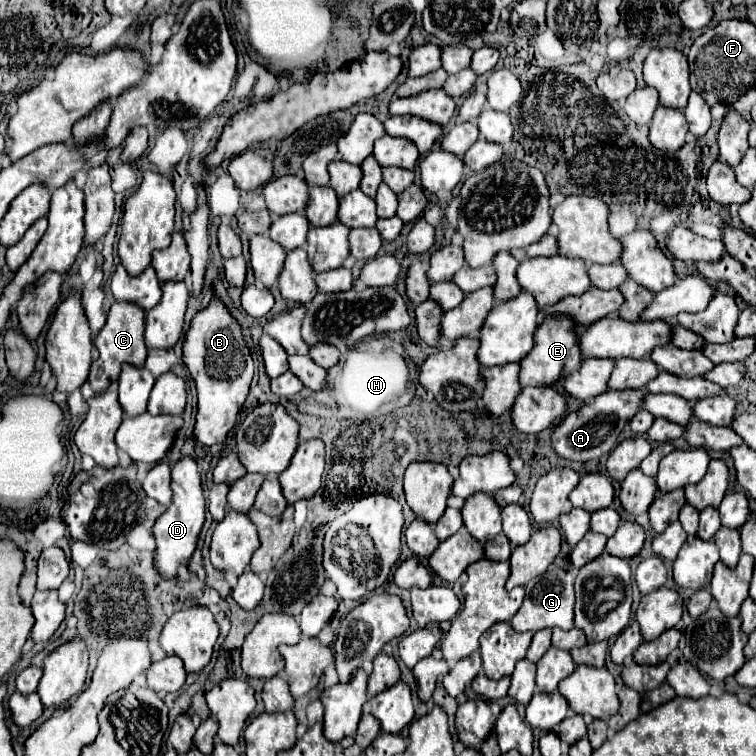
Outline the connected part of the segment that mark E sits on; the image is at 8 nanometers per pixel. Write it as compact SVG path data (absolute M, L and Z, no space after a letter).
M568 314L546 316L546 320L538 326L534 336L534 350L522 360L520 364L520 384L522 386L552 386L564 376L578 370L582 364L582 350L580 350L580 336L582 326L578 326Z

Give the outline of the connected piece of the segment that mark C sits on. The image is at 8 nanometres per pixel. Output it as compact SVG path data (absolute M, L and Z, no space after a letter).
M114 302L110 312L108 312L108 320L106 320L104 328L94 338L94 344L96 344L98 352L100 352L100 356L98 356L98 360L92 362L88 382L90 382L92 390L100 394L110 386L110 382L114 382L118 378L120 366L124 362L130 362L130 364L134 364L138 368L144 366L144 360L146 360L144 310L134 302Z

